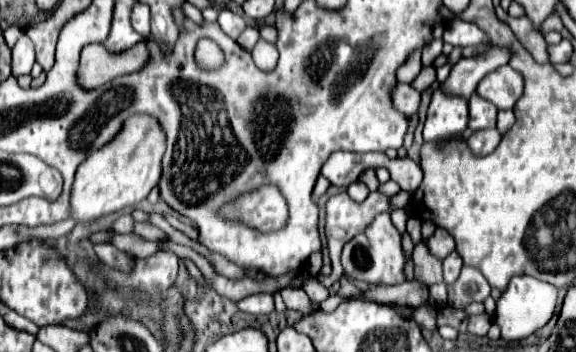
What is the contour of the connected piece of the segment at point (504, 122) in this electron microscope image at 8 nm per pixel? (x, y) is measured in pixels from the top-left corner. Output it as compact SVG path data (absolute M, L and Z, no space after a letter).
M499 111L499 117L497 117L497 129L501 133L507 133L511 129L511 125L515 123L515 117L513 117L513 111Z

